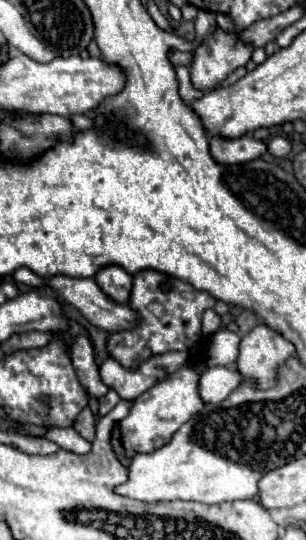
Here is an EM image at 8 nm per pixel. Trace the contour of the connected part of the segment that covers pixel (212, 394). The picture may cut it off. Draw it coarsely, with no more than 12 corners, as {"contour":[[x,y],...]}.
{"contour":[[225,366],[209,368],[199,384],[201,400],[225,400],[243,378]]}

